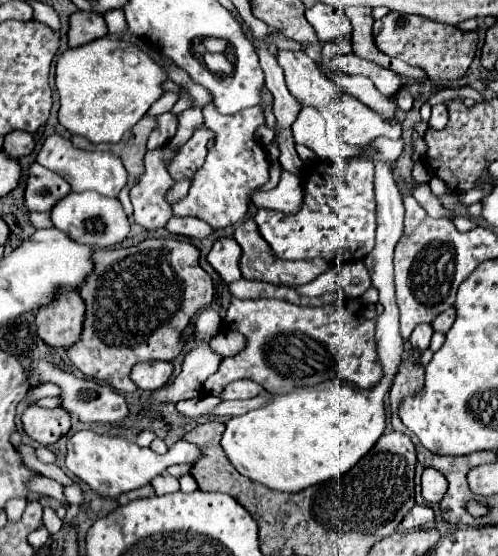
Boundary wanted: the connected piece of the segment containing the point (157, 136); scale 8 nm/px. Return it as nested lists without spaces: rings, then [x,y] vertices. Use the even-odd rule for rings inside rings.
[[[169,112],[157,116],[157,129],[151,133],[147,141],[147,151],[167,145],[175,137],[177,125],[177,117]]]

